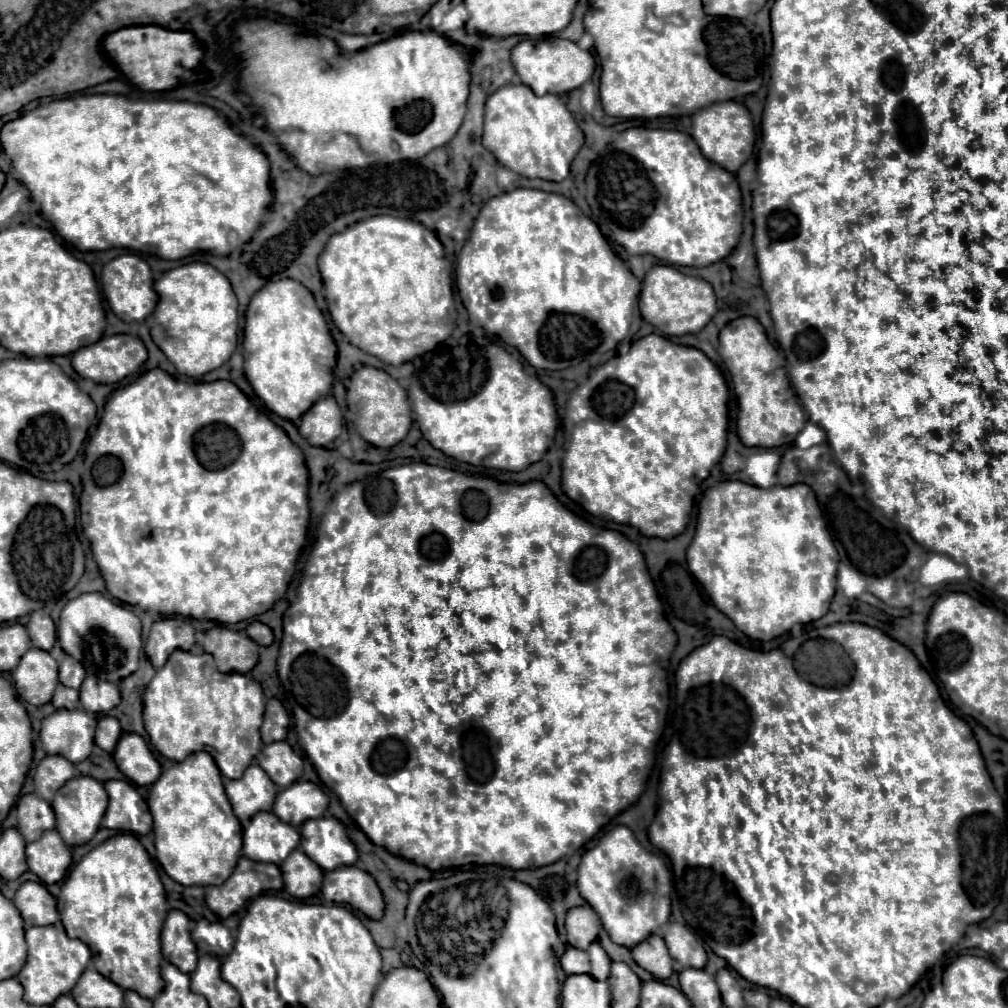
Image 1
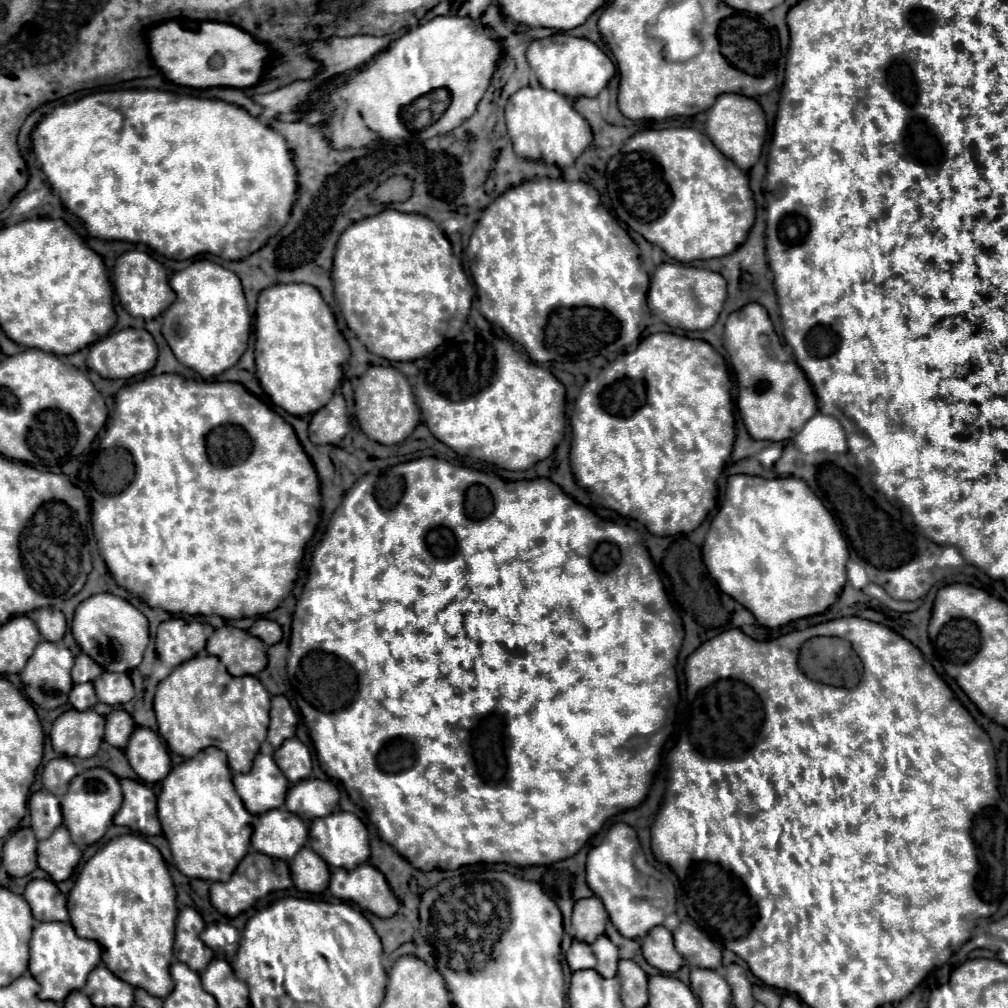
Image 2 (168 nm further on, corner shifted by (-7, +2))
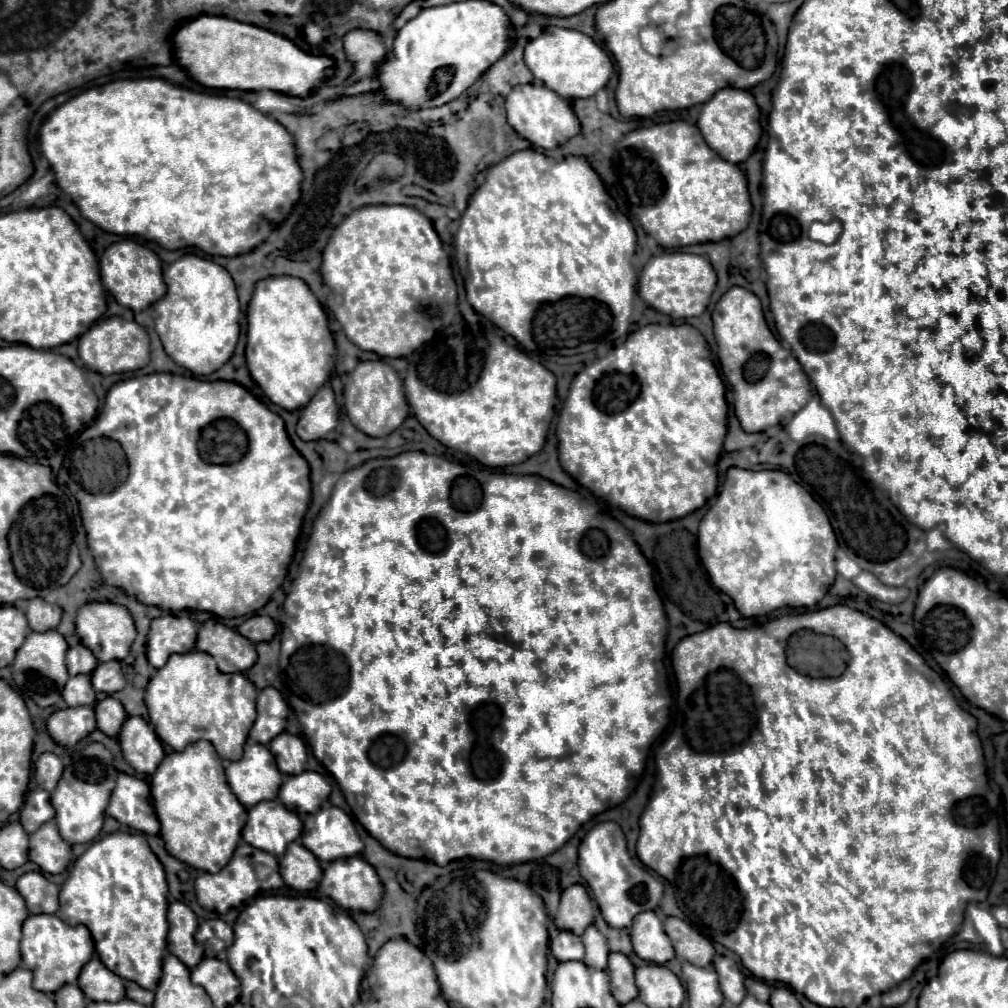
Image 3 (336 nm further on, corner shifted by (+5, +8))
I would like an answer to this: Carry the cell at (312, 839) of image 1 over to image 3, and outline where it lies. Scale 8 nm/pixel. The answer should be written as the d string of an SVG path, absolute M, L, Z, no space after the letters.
M336 806L320 808L316 814L308 814L300 840L308 850L312 850L312 854L316 854L318 860L324 862L350 858L364 850L352 818Z

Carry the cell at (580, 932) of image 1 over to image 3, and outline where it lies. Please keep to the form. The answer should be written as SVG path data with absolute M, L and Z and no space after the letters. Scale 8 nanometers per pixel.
M574 884L562 892L554 922L558 930L568 930L580 936L592 924L592 912L594 910L586 888L582 884Z

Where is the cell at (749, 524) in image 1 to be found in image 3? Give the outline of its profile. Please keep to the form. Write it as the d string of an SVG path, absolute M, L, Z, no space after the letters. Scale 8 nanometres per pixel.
M730 468L728 474L726 474L724 488L722 488L722 492L716 498L716 504L710 506L710 510L706 512L706 516L700 522L700 530L698 530L698 554L700 554L700 560L702 560L704 568L706 568L712 584L716 588L720 588L724 594L728 594L734 600L734 604L736 604L736 608L738 608L738 612L742 616L762 616L762 614L768 614L768 612L772 612L776 608L784 608L784 606L792 606L792 608L798 608L798 606L814 606L818 600L822 600L826 596L826 592L834 584L834 578L836 578L834 552L838 548L839 544L836 534L834 534L832 526L830 526L830 520L828 520L824 508L800 484L796 484L782 470L760 470L760 472L752 472L752 470L742 470L742 468Z

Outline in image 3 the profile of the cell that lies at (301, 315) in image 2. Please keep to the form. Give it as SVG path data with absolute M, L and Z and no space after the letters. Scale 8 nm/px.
M274 276L264 278L256 284L254 296L248 304L248 344L246 344L246 364L252 378L258 382L262 392L270 402L282 406L284 410L300 410L316 394L324 382L328 382L334 370L334 338L328 330L328 318L322 310L318 298L312 294L308 284L294 276Z

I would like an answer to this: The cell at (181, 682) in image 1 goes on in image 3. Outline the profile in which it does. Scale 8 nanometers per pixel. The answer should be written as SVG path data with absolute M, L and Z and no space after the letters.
M194 650L188 654L172 654L166 666L156 672L146 690L146 706L158 738L170 748L184 750L190 742L208 740L224 760L236 760L240 758L246 736L256 720L256 696L254 684L244 674L224 674L208 654Z

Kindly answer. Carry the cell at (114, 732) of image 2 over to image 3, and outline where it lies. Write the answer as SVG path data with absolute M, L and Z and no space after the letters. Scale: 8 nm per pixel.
M108 696L108 698L104 698L102 702L98 702L94 710L96 710L98 728L100 728L104 734L116 738L118 732L120 732L120 728L122 728L122 724L124 724L124 720L126 720L126 710L124 710L124 706L122 706L116 698Z

